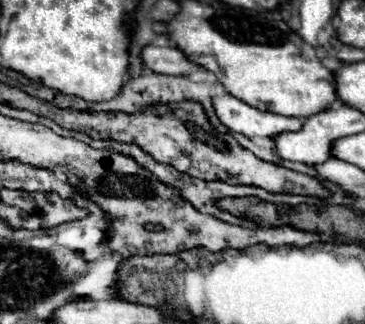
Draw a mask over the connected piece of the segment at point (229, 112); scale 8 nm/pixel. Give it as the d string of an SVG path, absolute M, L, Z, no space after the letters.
M215 95L213 109L225 127L247 137L273 137L281 131L301 129L301 119L259 111L231 95Z

